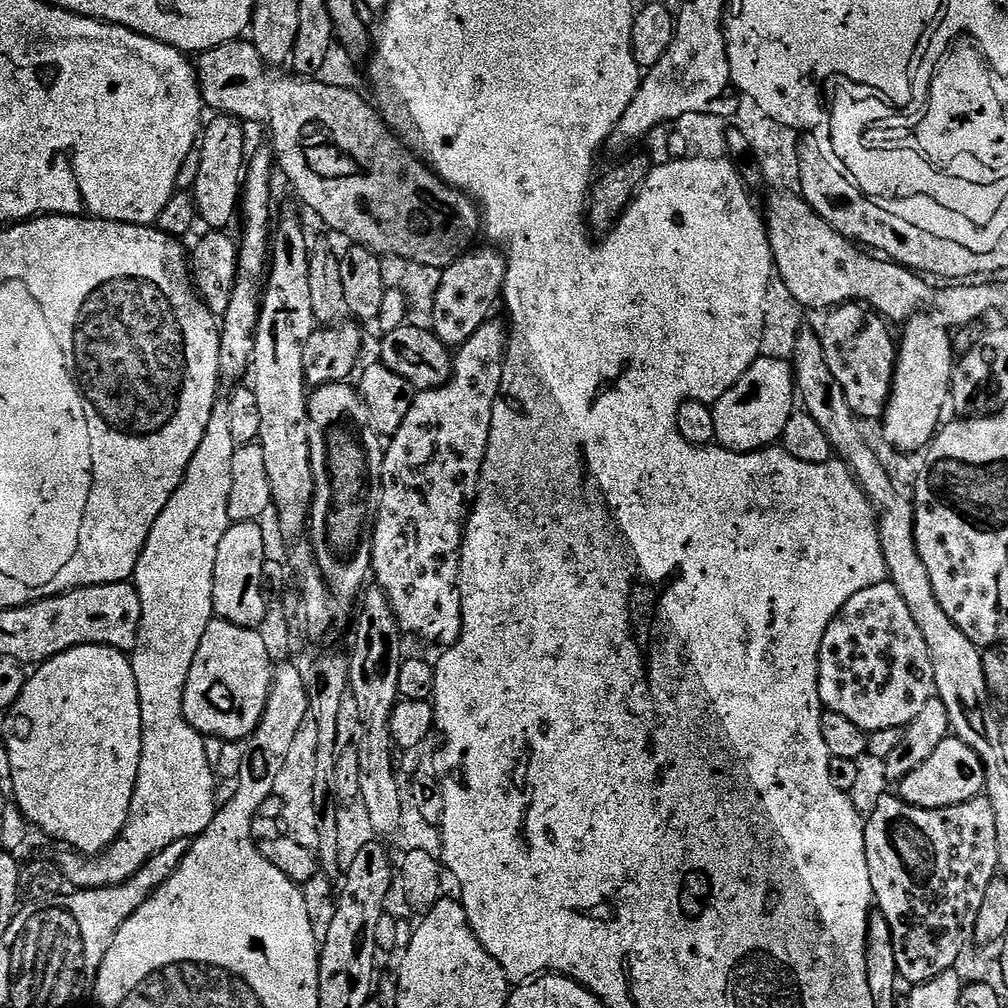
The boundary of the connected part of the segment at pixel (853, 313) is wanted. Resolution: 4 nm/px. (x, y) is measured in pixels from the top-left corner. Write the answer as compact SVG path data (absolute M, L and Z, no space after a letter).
M864 302L837 304L825 316L828 317L824 320L824 329L819 329L818 335L830 371L834 373L834 378L838 378L838 386L842 386L842 394L846 394L846 402L850 402L857 417L865 421L866 419L879 421L888 406L888 395L892 392L892 376L896 372L898 344L894 336L892 340L892 332L888 329L889 321Z

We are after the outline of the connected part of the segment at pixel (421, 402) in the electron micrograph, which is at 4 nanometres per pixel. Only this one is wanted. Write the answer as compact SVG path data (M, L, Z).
M503 323L491 324L487 325L488 376L484 372L457 371L448 383L421 391L421 396L419 393L413 399L410 414L406 414L402 426L387 441L384 460L378 469L378 480L380 476L380 488L384 493L380 496L380 513L377 516L375 513L370 528L371 575L381 580L377 581L388 593L401 629L424 640L437 640L440 646L452 644L460 636L460 546L464 542L470 509L478 495L480 471L490 438L492 407L500 395L504 373L506 328Z

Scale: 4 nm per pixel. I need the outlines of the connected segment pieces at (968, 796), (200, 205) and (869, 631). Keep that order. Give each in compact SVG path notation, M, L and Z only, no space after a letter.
M949 734L938 746L930 758L910 770L898 781L898 795L901 800L923 808L949 808L972 800L984 792L984 764L958 737Z
M227 114L217 115L209 125L205 125L198 147L201 150L200 169L198 178L192 189L192 197L196 207L197 215L212 230L224 230L228 224L235 219L241 182L243 177L243 169L246 162L246 152L244 156L244 148L246 142L244 140L244 132L241 127L241 121L237 117Z
M891 582L866 586L866 590L858 590L858 594L854 594L854 598L850 598L850 602L846 602L846 606L842 606L842 610L830 622L830 626L822 638L820 669L818 670L821 705L827 711L837 712L844 718L850 718L850 722L854 722L854 726L864 729L865 733L869 734L884 727L901 727L910 723L918 714L918 710L922 710L922 706L926 706L926 702L933 699L935 686L934 666L930 662L930 650L926 646L926 638L922 638L922 630L918 630L918 622L914 622L914 617L910 615L910 606L906 606L902 594L898 594L898 590Z

